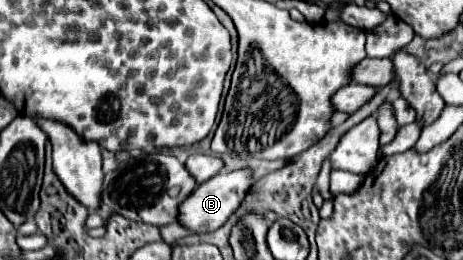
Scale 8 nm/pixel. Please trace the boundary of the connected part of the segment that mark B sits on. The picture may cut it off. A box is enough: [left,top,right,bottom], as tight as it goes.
[179,167,253,233]

